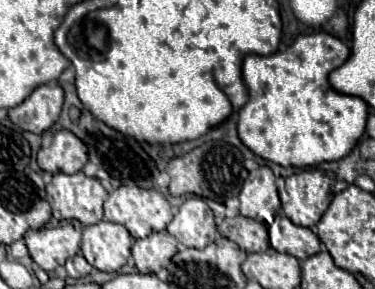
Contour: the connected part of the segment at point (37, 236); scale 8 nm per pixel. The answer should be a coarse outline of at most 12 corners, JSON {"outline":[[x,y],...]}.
{"outline":[[72,223],[30,229],[30,257],[54,271],[80,251]]}

